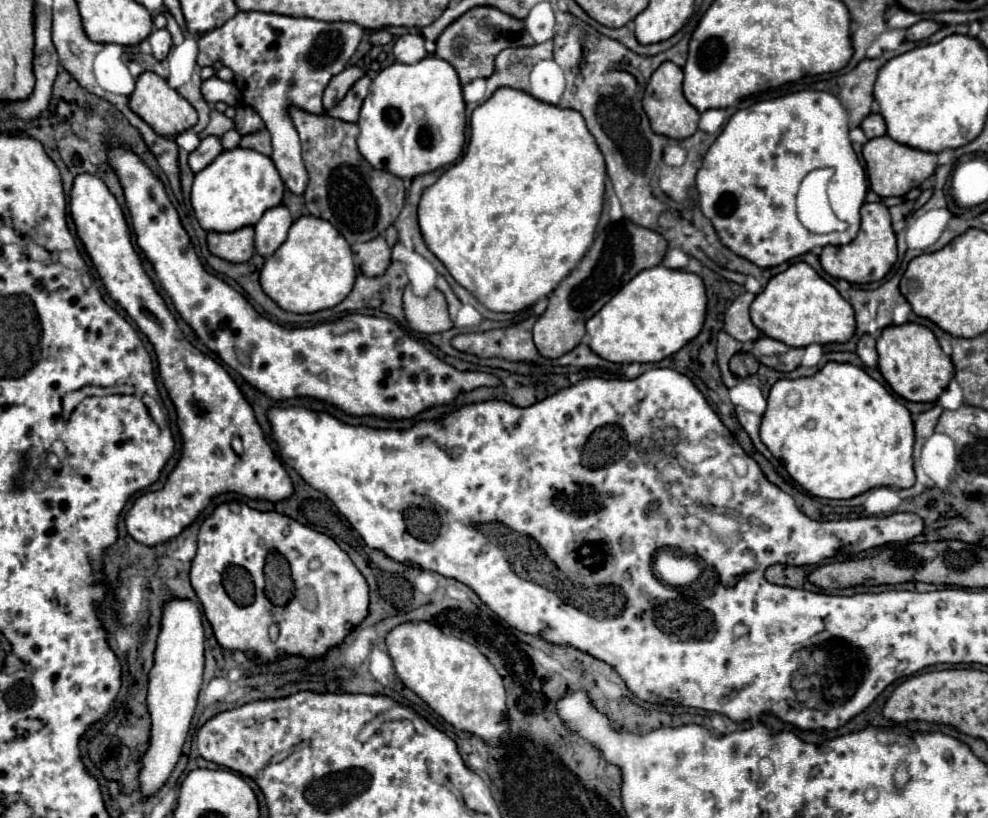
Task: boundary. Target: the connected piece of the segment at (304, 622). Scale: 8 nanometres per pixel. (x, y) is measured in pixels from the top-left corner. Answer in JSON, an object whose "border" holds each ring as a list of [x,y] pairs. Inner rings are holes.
{"border":[[[224,502],[218,504],[214,512],[204,518],[196,540],[198,540],[198,550],[189,572],[190,583],[200,604],[204,604],[204,614],[212,624],[214,636],[218,636],[220,646],[228,650],[240,650],[246,656],[256,658],[258,662],[272,662],[286,654],[322,656],[330,646],[340,644],[344,636],[354,628],[354,624],[360,624],[368,616],[368,584],[360,574],[360,570],[354,566],[354,562],[348,558],[348,554],[344,554],[344,550],[338,550],[338,544],[330,536],[316,532],[314,528],[304,526],[284,514],[278,514],[274,510],[260,512],[244,502]],[[264,558],[266,558],[266,594],[274,604],[264,594]],[[272,624],[276,624],[280,632],[276,640],[270,638]]]}

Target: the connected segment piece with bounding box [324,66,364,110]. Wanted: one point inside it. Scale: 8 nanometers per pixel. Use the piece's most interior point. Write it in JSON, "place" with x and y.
{"place":[337,87]}

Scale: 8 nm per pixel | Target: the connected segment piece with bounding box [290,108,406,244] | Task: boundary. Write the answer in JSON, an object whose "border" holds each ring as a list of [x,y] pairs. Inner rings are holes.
{"border":[[[290,108],[290,116],[300,134],[302,156],[310,174],[310,182],[304,192],[310,214],[332,222],[334,228],[348,240],[348,244],[368,242],[384,234],[384,230],[394,224],[404,206],[406,188],[402,178],[386,170],[374,170],[362,158],[356,146],[360,132],[356,122],[338,122],[328,114],[316,116],[300,108]]]}

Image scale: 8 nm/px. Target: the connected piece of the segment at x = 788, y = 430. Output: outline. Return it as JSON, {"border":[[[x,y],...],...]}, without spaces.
{"border":[[[828,362],[814,376],[778,380],[768,394],[768,408],[762,416],[760,438],[774,458],[784,462],[788,474],[820,498],[854,498],[870,488],[910,488],[914,486],[912,444],[914,424],[910,412],[862,368],[844,362]]]}

